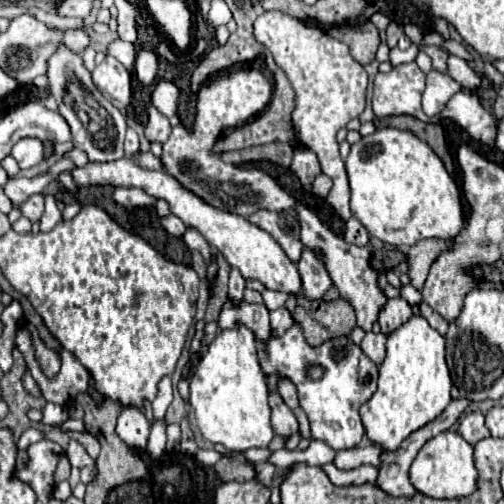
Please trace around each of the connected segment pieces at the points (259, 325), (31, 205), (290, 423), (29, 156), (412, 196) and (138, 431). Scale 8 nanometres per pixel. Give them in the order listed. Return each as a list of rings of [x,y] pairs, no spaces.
[[[228,302],[222,310],[224,318],[220,320],[220,328],[234,328],[236,324],[246,324],[258,340],[268,340],[270,338],[270,320],[268,320],[268,310],[264,304],[246,304],[242,302],[240,308],[232,308]]]
[[[40,194],[38,196],[30,196],[30,200],[26,200],[18,210],[22,212],[22,216],[30,218],[32,222],[36,222],[36,220],[40,220],[40,216],[44,212],[44,198]]]
[[[270,392],[270,408],[272,408],[272,428],[276,434],[290,436],[298,432],[298,420],[292,410],[284,404],[278,392]]]
[[[22,138],[14,144],[12,158],[20,164],[20,168],[32,168],[44,160],[44,146],[40,140]]]
[[[378,128],[374,134],[364,136],[358,144],[352,144],[346,158],[346,172],[350,180],[350,208],[352,216],[362,222],[370,236],[376,236],[382,242],[388,242],[396,248],[410,248],[422,238],[442,238],[452,240],[462,230],[462,204],[460,190],[452,176],[446,172],[442,160],[434,150],[416,138],[408,130],[398,128]]]
[[[124,408],[122,414],[118,416],[118,426],[116,426],[118,436],[132,448],[144,450],[150,434],[150,422],[146,420],[144,412],[140,408]]]

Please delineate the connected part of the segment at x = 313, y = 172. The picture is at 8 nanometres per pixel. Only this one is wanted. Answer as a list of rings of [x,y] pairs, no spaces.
[[[296,148],[290,170],[300,178],[302,186],[306,190],[310,190],[314,178],[320,174],[320,164],[318,164],[316,154],[312,150],[308,150],[308,148]]]

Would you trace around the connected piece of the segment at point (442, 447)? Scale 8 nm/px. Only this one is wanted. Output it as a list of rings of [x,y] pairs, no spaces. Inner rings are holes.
[[[452,430],[440,432],[438,436],[430,438],[416,454],[410,470],[408,470],[410,482],[412,486],[428,496],[428,498],[462,498],[462,496],[470,496],[476,488],[476,480],[478,480],[478,472],[474,468],[474,450],[472,446],[458,434]]]

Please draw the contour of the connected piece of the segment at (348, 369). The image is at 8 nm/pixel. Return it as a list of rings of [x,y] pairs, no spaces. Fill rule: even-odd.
[[[294,324],[284,336],[258,342],[258,358],[268,376],[270,390],[276,388],[278,376],[290,378],[296,384],[300,406],[310,420],[314,440],[322,440],[334,450],[354,448],[362,440],[364,426],[358,410],[377,390],[378,367],[346,336],[326,340],[322,346],[312,348],[304,342],[302,328]]]

